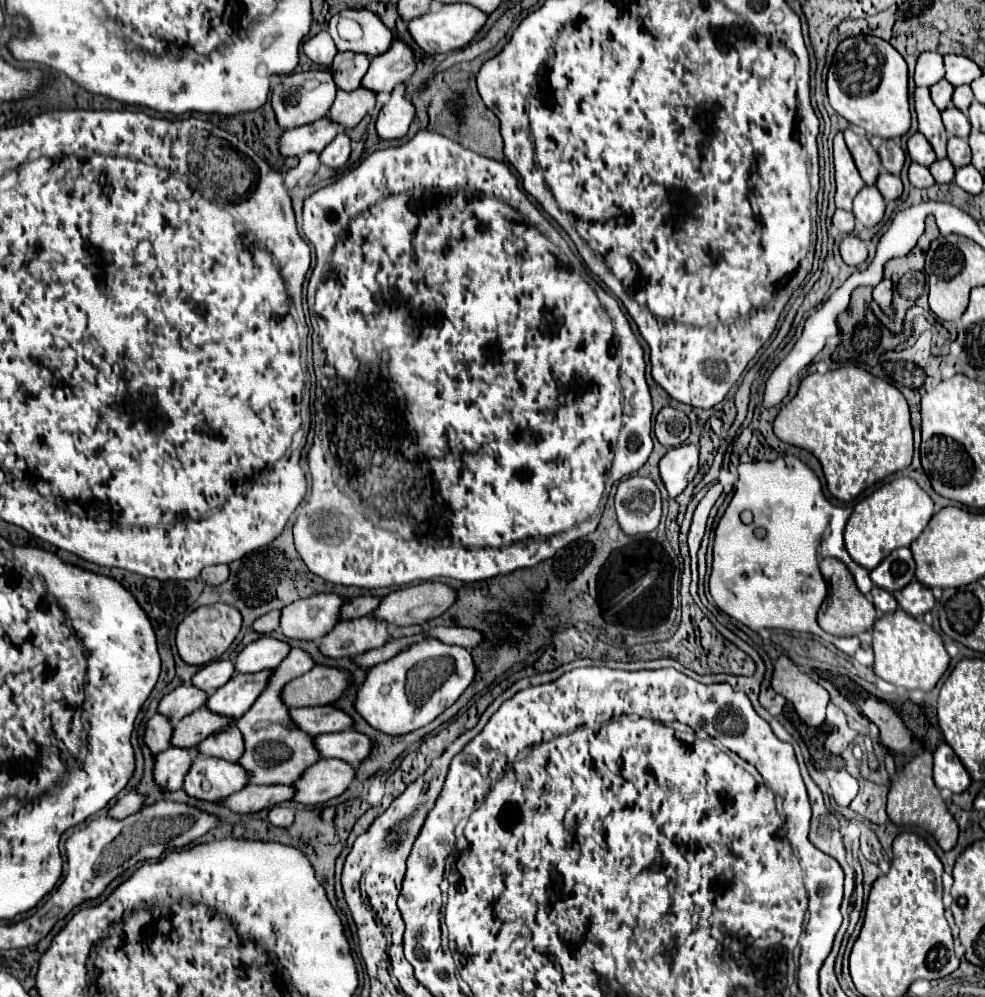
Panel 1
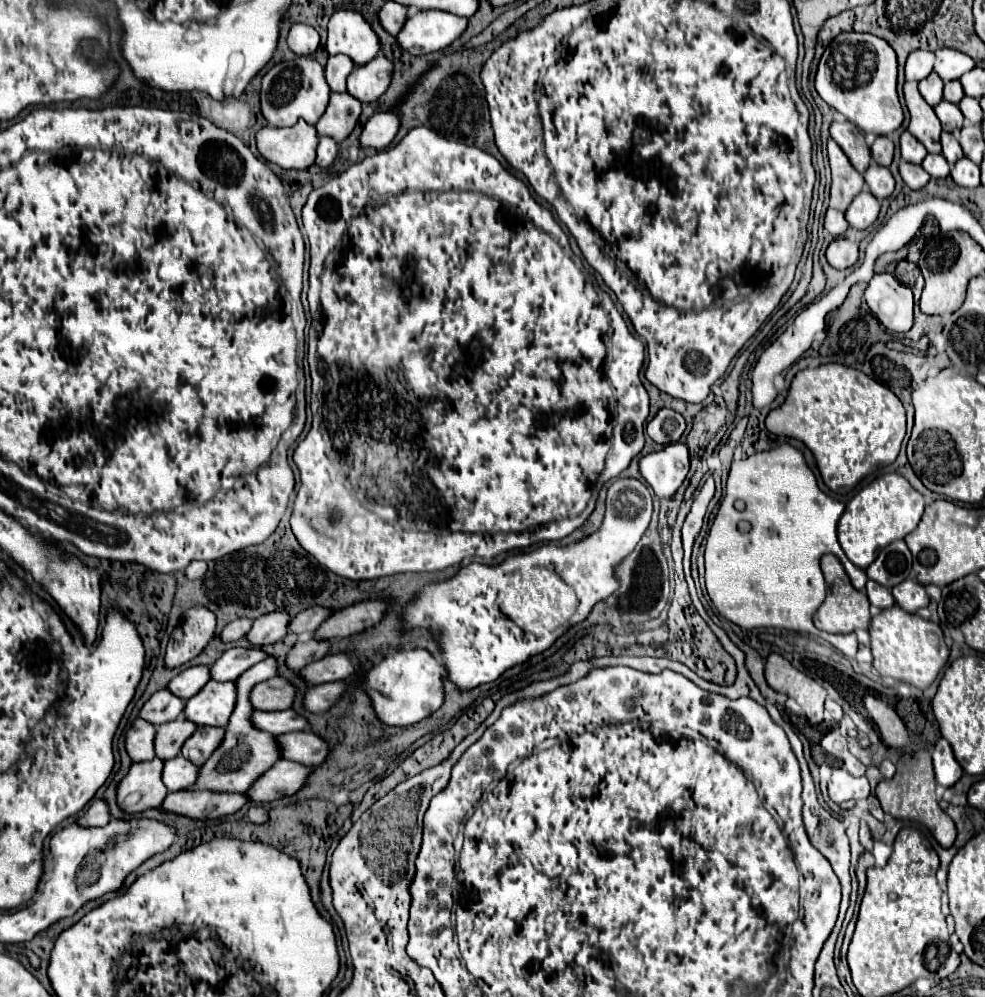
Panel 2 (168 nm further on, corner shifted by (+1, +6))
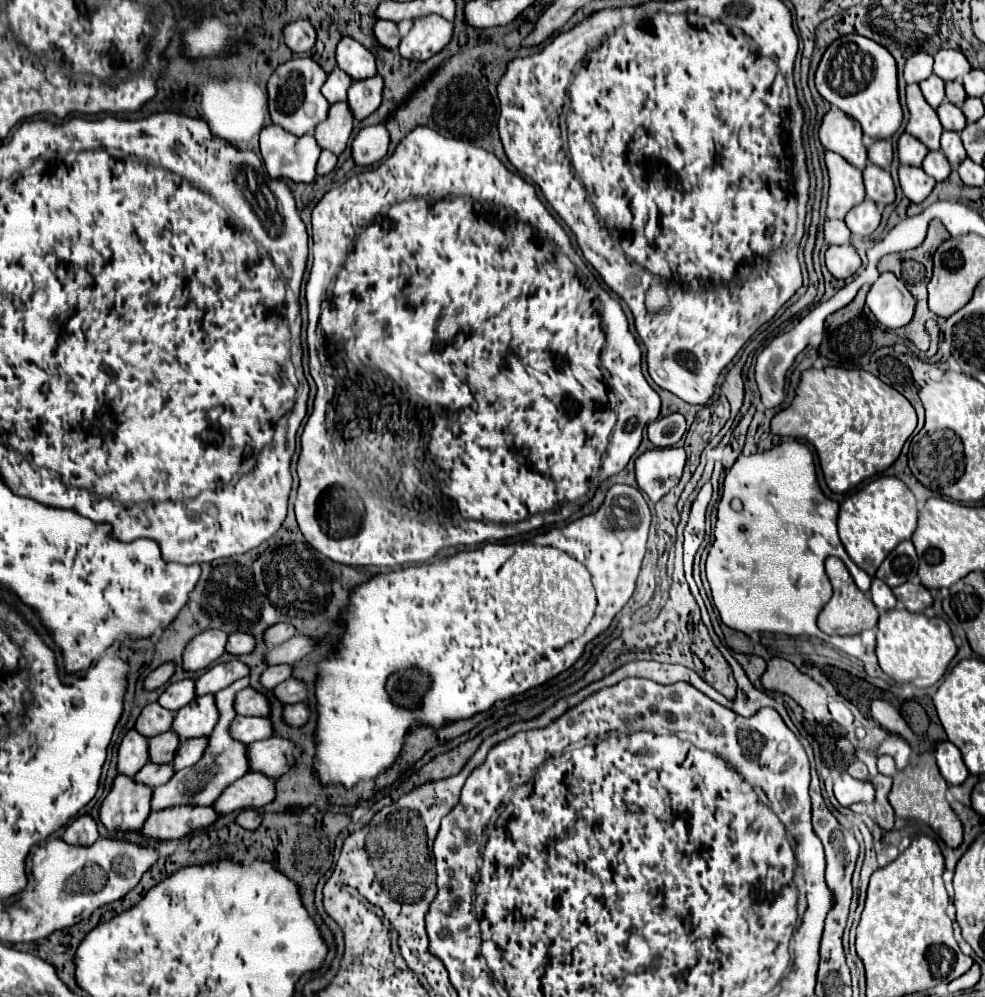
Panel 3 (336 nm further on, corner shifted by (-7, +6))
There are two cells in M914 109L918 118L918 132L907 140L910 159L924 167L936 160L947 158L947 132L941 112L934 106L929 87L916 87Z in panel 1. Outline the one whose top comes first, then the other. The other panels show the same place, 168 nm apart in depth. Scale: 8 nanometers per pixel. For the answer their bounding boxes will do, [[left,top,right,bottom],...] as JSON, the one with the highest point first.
[[914,87,947,160],[907,133,937,167]]

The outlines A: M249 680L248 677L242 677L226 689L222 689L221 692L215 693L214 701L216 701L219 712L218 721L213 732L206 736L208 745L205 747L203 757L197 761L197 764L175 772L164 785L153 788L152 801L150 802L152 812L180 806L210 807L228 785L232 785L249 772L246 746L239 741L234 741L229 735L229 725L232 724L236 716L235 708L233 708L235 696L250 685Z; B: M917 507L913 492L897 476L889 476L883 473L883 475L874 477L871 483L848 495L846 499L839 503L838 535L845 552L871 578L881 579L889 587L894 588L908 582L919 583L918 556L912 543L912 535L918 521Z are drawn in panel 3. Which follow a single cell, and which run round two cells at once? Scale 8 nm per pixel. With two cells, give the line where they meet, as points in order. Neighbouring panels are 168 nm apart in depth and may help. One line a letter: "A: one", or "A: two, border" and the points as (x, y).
A: one
B: two, border (911, 540), (903, 540), (878, 565), (874, 572), (874, 577)

